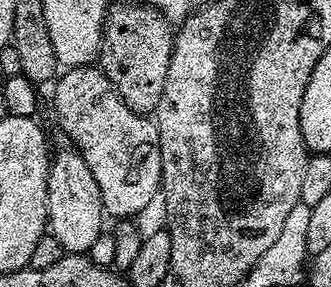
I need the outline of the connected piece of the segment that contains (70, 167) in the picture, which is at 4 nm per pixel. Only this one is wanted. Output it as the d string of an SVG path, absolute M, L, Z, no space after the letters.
M75 149L55 152L48 165L48 226L47 230L68 253L87 253L90 245L98 241L102 233L100 227L106 220L106 212L102 205L102 197L98 189L98 181L94 181L94 173L90 173L90 165L80 152Z

